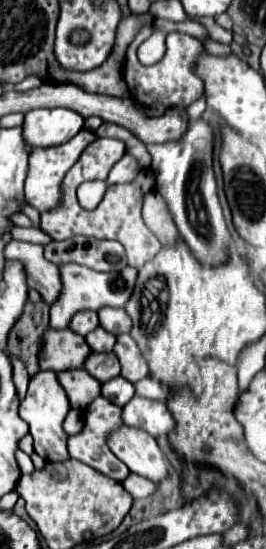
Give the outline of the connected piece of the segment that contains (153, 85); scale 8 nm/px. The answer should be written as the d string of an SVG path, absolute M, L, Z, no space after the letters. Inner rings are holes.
M142 26L140 32L136 34L136 38L132 40L132 44L128 46L128 52L126 52L126 62L124 62L124 74L122 76L124 76L130 92L132 92L132 98L142 106L150 106L152 102L160 102L168 108L172 108L172 106L190 106L204 92L204 82L196 74L196 66L198 66L198 60L202 56L204 46L200 44L200 40L196 40L196 38L184 34L184 32L170 32L166 36L166 54L164 54L164 58L154 66L144 66L136 58L136 48L146 38L150 38L152 34L154 34L154 26Z

